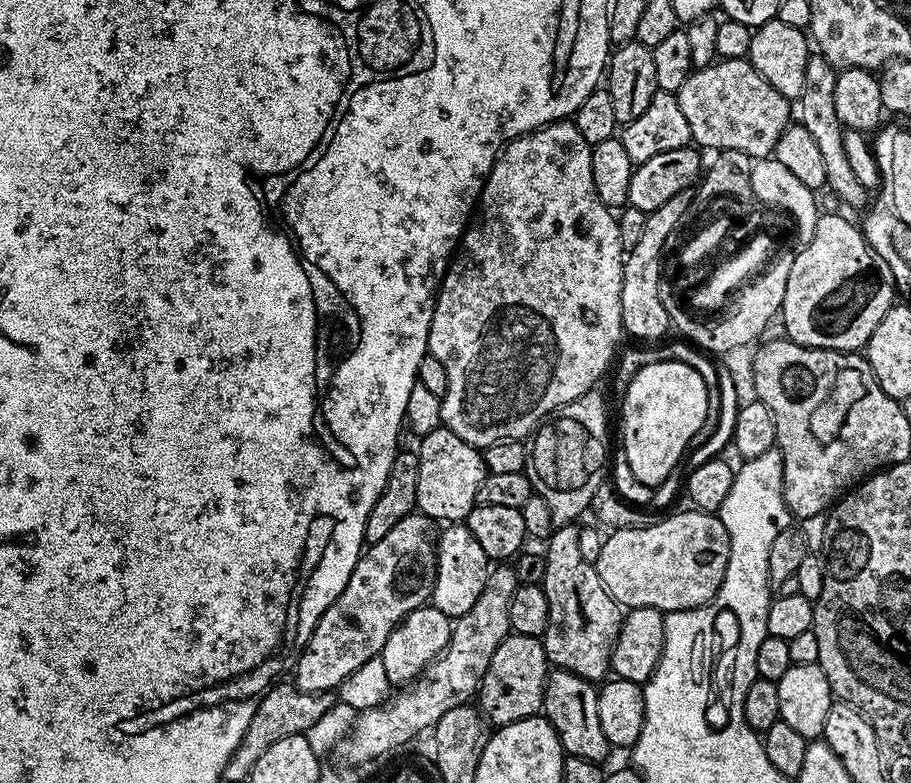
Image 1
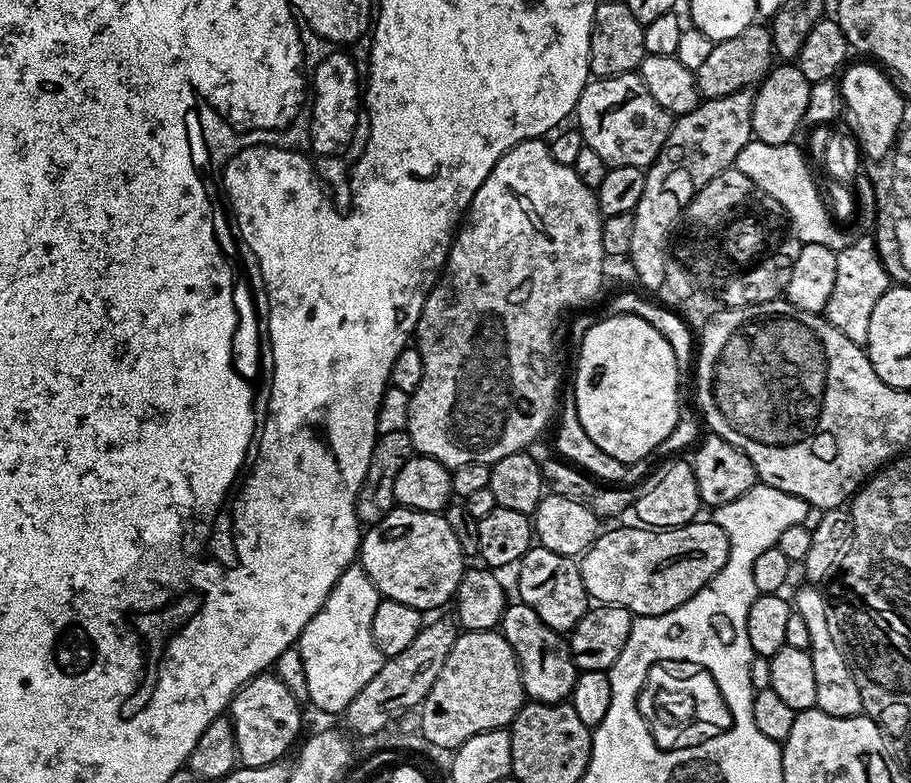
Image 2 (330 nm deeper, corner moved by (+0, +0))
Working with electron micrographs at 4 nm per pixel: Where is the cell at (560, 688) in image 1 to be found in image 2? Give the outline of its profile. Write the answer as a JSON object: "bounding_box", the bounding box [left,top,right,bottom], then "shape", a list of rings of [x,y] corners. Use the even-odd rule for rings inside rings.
{"bounding_box":[499,602,578,704],"shape":[[[522,602],[509,603],[504,616],[500,619],[499,631],[506,638],[506,642],[510,642],[510,646],[516,651],[516,661],[520,663],[520,677],[524,683],[525,697],[538,704],[565,703],[571,697],[578,675],[578,669],[575,662],[572,661],[572,653],[568,651],[565,637],[561,633],[555,632],[550,626],[546,626],[542,622],[542,618],[538,618],[538,614],[534,614],[534,610],[530,610],[530,606],[526,606]]]}

